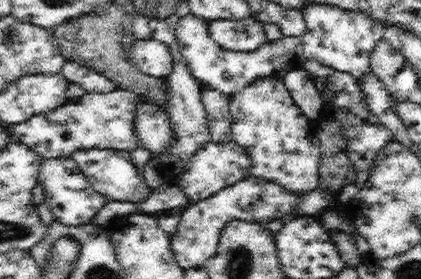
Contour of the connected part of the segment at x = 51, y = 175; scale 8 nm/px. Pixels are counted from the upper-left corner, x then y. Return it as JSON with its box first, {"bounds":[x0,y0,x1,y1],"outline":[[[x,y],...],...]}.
{"bounds":[38,156,108,226],"outline":[[[69,156],[43,159],[41,162],[42,165],[38,175],[38,182],[44,188],[44,201],[51,209],[55,219],[54,221],[69,226],[90,223],[90,220],[108,200],[102,194],[93,190],[93,187],[88,184],[82,175],[76,162],[70,159]]]}

